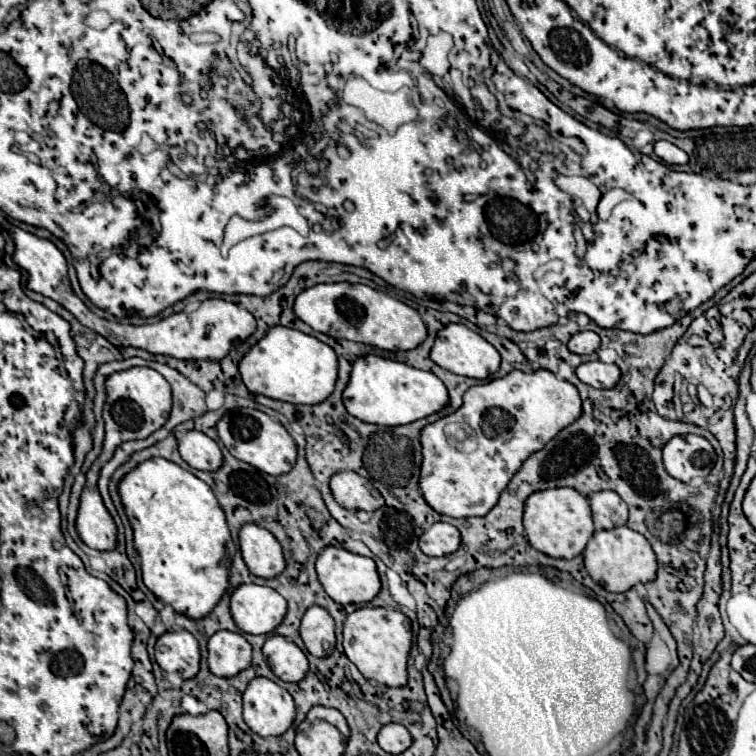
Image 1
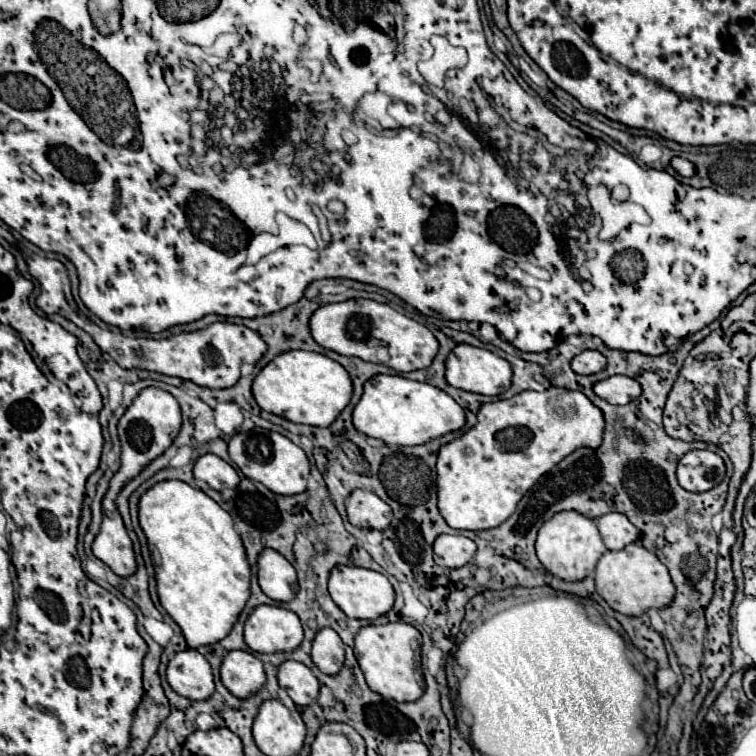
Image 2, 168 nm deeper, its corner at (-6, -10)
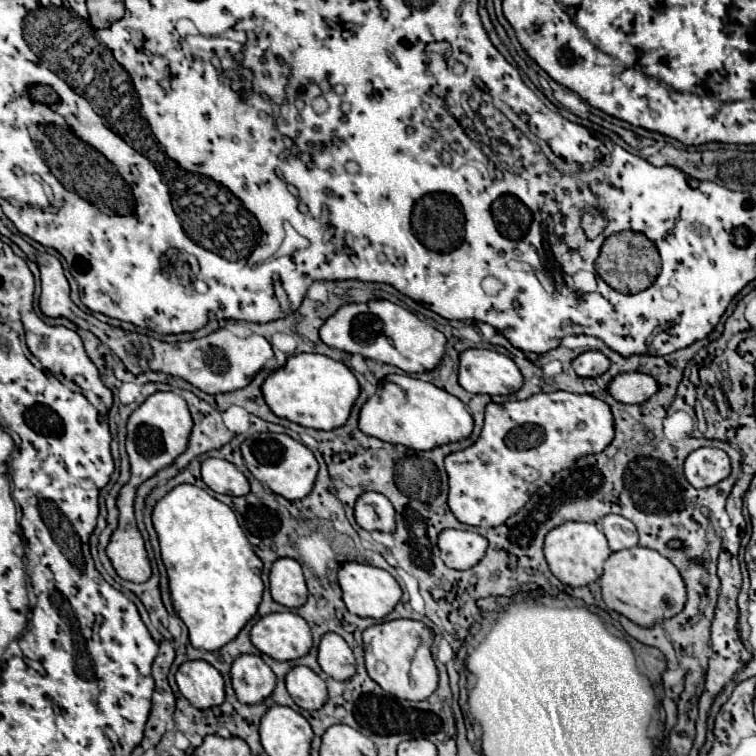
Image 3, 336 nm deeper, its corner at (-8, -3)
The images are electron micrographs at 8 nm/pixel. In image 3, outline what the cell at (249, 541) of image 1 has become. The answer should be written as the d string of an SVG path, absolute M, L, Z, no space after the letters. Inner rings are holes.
M277 559L271 567L271 595L277 603L297 609L307 601L307 585L303 569L295 559Z

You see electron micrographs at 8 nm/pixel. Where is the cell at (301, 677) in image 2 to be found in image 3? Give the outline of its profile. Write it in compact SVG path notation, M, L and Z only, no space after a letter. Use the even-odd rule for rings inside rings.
M293 667L287 673L287 691L293 701L307 711L317 711L327 703L327 687L309 667Z

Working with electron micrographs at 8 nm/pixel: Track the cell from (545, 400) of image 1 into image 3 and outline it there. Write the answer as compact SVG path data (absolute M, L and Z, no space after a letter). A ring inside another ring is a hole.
M567 391L537 393L525 401L507 401L503 405L489 403L485 409L485 427L481 437L467 449L451 453L445 459L445 469L449 475L449 509L453 515L475 527L497 527L513 517L529 497L549 483L561 469L573 467L573 463L585 455L601 453L613 441L613 415L607 403L591 395L575 395Z

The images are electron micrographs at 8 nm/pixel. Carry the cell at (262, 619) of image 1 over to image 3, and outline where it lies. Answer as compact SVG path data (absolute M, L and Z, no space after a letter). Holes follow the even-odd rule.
M293 611L271 613L251 629L251 643L275 661L293 661L313 647L307 623Z

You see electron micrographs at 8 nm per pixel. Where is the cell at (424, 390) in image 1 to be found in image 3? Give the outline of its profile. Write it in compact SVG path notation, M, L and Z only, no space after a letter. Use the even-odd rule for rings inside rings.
M389 375L379 383L375 395L365 401L359 415L359 429L366 435L393 445L429 451L445 443L467 439L473 431L473 417L457 397L435 387L433 383L407 375Z

